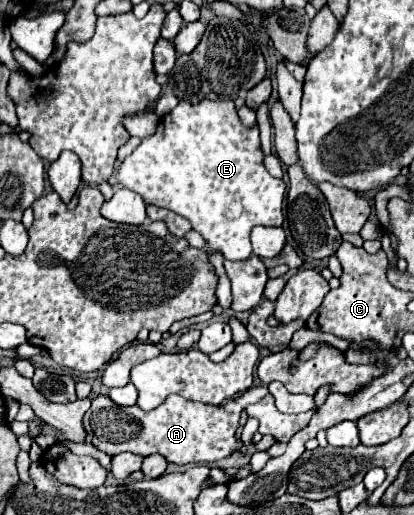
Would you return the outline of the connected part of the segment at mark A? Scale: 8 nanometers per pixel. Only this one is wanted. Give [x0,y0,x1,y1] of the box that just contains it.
[84,387,268,465]

